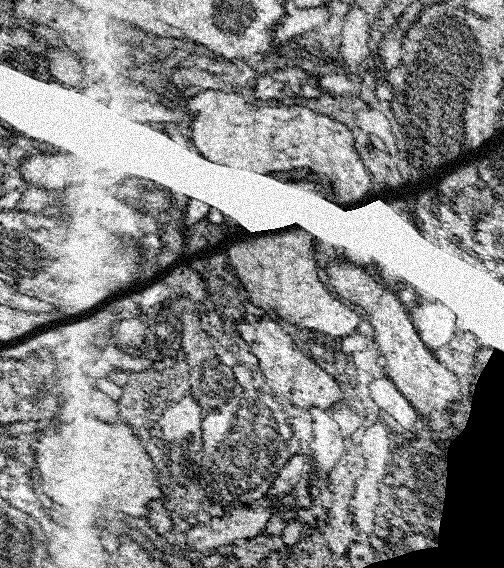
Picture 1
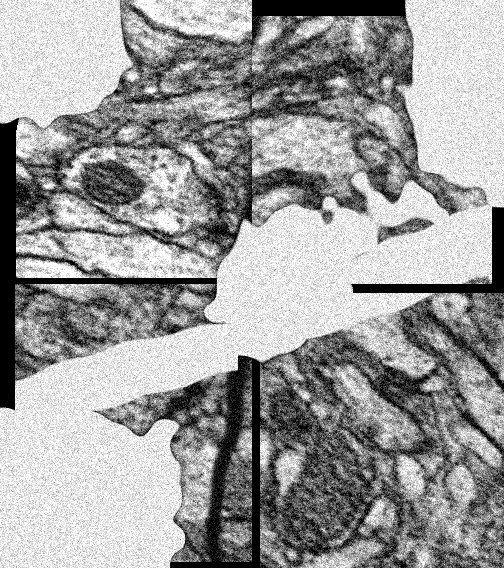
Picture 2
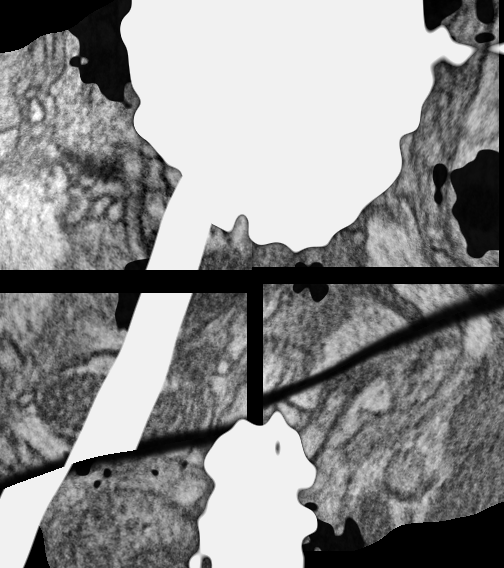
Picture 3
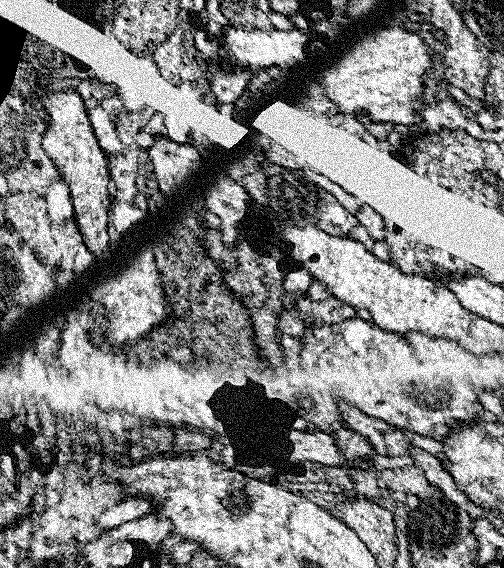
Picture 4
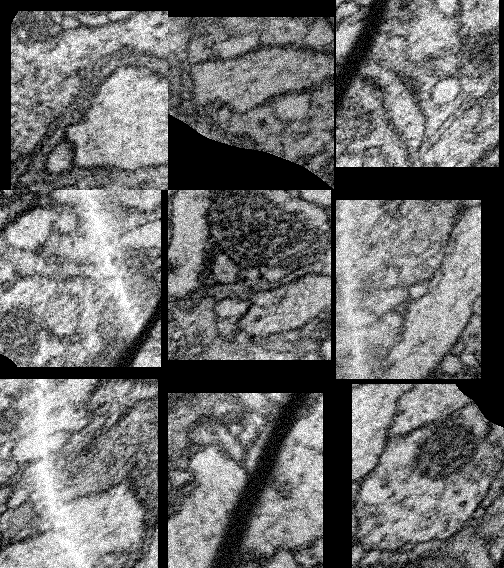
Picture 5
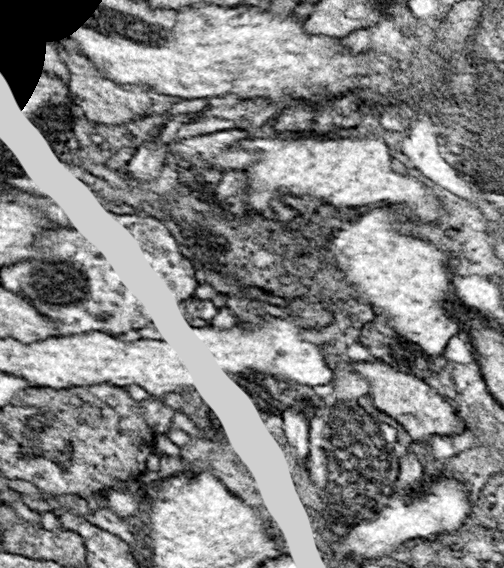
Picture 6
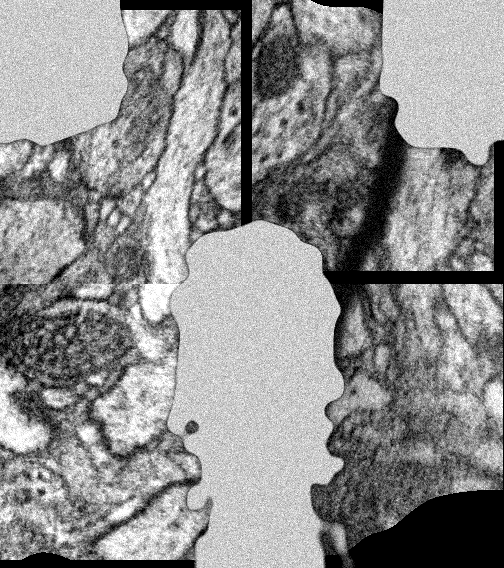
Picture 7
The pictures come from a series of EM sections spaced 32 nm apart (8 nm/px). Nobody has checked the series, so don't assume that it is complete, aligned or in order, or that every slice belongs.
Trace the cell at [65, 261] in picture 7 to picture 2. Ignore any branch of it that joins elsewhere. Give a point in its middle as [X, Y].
[204, 483]

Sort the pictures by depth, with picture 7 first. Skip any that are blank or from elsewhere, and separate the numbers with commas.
7, 6, 5, 4, 3, 2, 1

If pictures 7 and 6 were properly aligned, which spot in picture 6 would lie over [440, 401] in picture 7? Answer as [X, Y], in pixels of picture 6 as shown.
[427, 63]

